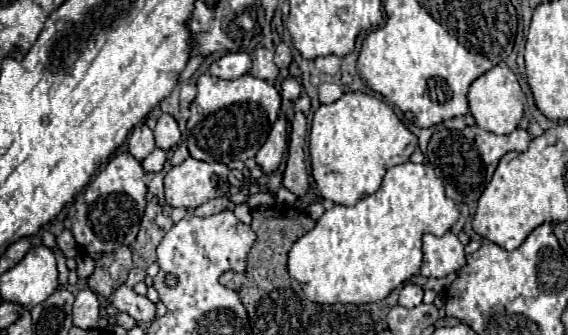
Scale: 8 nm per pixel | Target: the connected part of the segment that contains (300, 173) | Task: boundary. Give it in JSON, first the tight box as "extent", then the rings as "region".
{"extent":[282,113,308,197],"region":[[[296,113],[292,121],[290,131],[290,143],[288,143],[288,161],[282,177],[282,187],[292,191],[296,197],[302,197],[308,191],[308,173],[304,165],[304,143],[306,143],[306,117],[304,113]]]}

